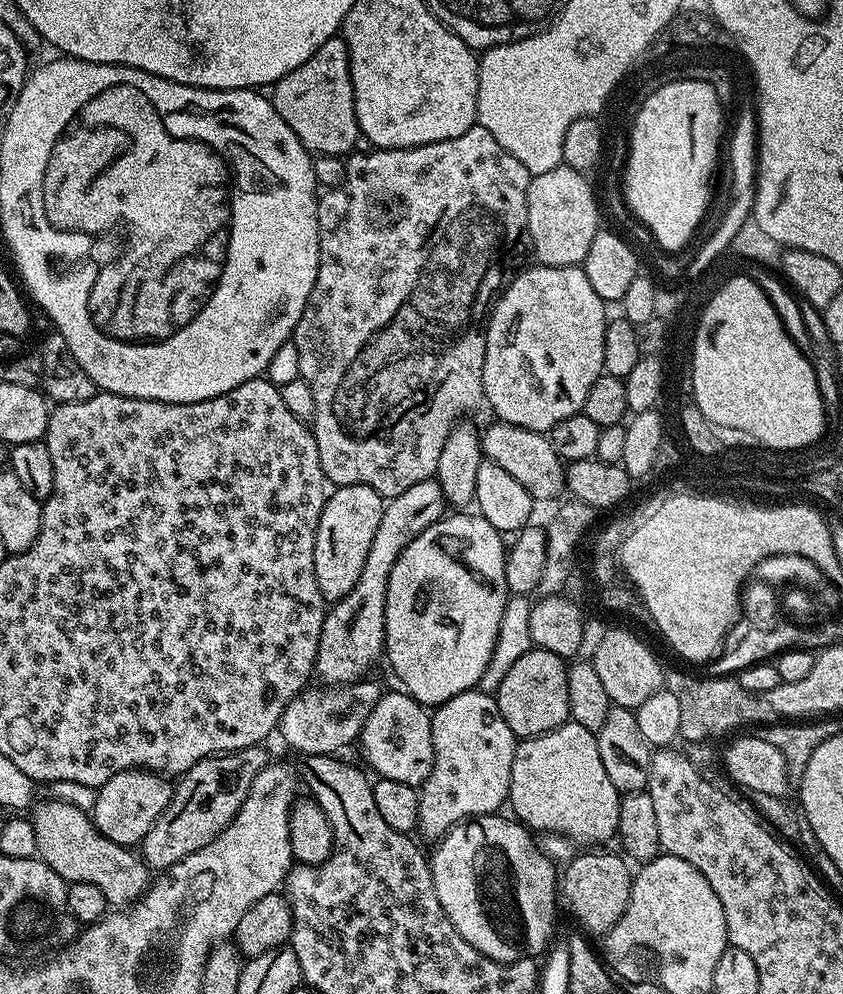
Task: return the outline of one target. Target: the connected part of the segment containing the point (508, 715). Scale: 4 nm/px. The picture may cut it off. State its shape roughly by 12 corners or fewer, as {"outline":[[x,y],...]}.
{"outline":[[535,646],[494,695],[517,738],[569,719],[565,657]]}

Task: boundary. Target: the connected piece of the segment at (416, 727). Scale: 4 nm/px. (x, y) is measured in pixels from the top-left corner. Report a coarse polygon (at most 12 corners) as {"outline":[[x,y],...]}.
{"outline":[[385,691],[358,739],[377,777],[425,784],[429,709]]}

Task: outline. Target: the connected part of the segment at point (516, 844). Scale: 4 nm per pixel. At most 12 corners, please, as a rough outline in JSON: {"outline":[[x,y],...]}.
{"outline":[[504,814],[435,841],[434,894],[481,956],[540,958],[558,868]]}

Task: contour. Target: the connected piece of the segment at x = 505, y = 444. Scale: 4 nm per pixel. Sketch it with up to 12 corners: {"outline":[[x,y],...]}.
{"outline":[[492,422],[485,457],[533,501],[565,491],[565,461],[545,433]]}

